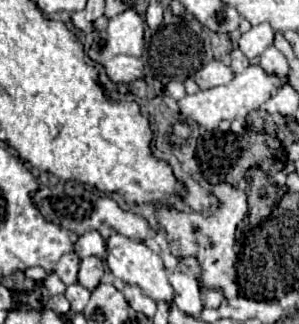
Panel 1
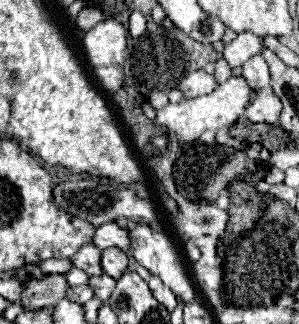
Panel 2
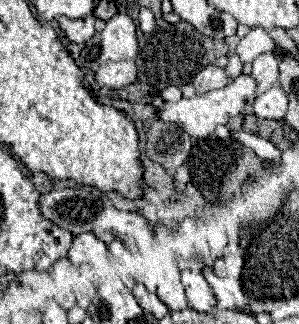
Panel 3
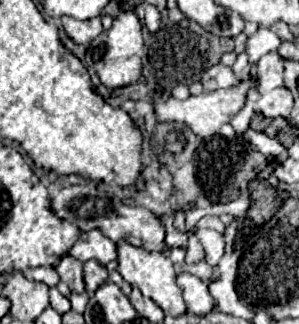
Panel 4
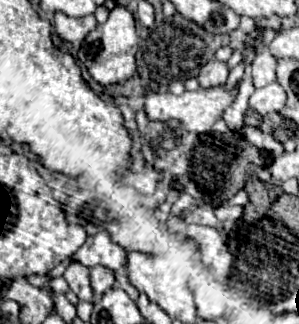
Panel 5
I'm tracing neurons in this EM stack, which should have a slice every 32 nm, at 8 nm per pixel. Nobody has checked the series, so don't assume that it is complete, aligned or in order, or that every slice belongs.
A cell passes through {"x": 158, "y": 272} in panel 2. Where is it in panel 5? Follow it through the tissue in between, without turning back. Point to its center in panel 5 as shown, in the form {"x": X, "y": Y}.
{"x": 162, "y": 280}

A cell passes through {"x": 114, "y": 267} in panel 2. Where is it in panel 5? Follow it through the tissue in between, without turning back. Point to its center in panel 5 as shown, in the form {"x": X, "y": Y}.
{"x": 102, "y": 278}

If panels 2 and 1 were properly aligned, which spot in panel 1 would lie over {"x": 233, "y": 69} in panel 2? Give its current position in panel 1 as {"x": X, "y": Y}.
{"x": 250, "y": 61}

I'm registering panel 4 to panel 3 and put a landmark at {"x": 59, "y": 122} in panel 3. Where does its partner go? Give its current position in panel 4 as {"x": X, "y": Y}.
{"x": 65, "y": 119}

